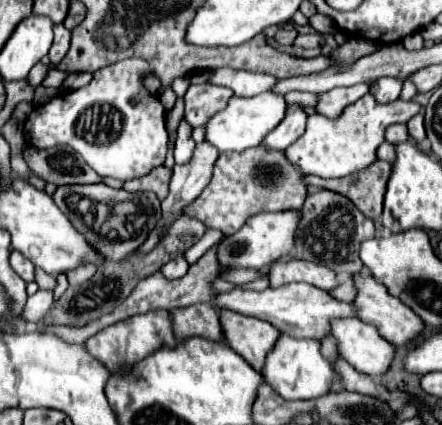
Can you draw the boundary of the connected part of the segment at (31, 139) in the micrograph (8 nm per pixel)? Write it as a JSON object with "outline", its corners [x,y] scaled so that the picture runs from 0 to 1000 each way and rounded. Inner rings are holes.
{"outline":[[[290,136],[285,146],[262,146],[213,169],[208,193],[195,207],[149,212],[136,226],[118,231],[109,245],[81,249],[54,292],[54,320],[63,339],[86,348],[113,348],[127,339],[163,344],[195,386],[217,400],[226,414],[253,414],[267,424],[303,424],[330,414],[344,395],[367,391],[380,353],[380,311],[371,292],[371,249],[353,226],[344,226],[326,202],[317,179],[330,174],[339,155],[317,136]]]}

